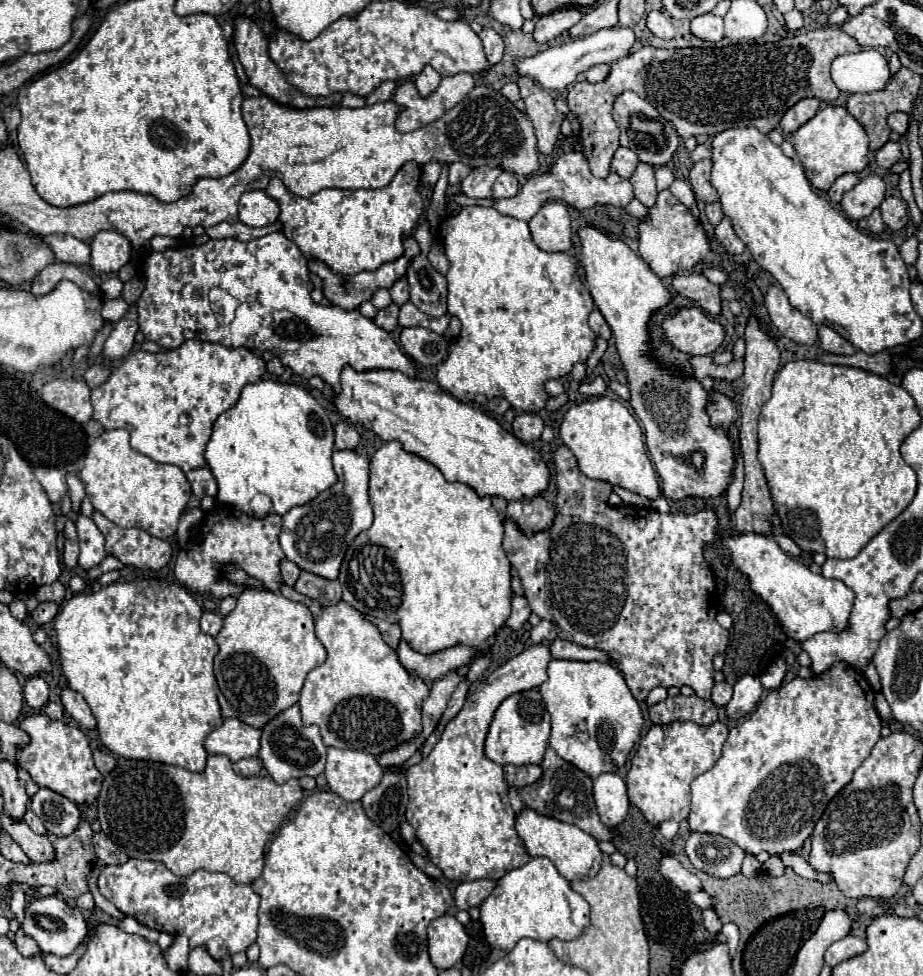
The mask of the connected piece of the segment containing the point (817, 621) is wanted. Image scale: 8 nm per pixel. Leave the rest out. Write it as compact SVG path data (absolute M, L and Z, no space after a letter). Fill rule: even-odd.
M731 534L723 536L721 544L721 554L749 578L753 592L757 592L771 606L781 622L783 632L791 640L805 642L809 640L809 636L815 636L819 632L847 630L855 592L841 580L827 580L821 574L811 572L803 562L783 552L773 538L761 534Z

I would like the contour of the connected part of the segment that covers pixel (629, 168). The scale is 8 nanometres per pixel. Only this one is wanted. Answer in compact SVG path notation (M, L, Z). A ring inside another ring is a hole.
M619 148L619 150L615 152L615 156L613 156L611 170L617 172L621 178L629 178L629 176L633 176L637 164L639 164L639 158L637 158L637 154L635 154L633 150L629 150L629 148Z

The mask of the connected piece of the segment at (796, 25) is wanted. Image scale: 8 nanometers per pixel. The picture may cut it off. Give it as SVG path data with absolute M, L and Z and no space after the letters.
M791 10L791 12L787 12L785 14L785 26L789 28L789 30L799 30L799 28L803 28L803 18L801 18L801 12L799 10Z

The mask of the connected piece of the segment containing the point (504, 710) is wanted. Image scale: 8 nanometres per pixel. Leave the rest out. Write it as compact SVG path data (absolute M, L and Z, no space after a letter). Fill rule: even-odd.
M533 688L533 690L513 694L507 700L503 700L503 704L497 708L493 716L493 722L485 740L485 754L489 760L501 766L541 764L547 748L547 740L549 740L549 730L551 730L551 718L539 690Z

